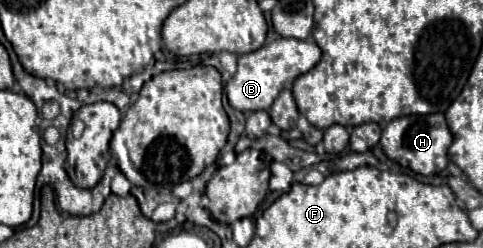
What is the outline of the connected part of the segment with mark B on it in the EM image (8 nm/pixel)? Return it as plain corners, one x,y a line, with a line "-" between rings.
278,37
272,43
260,47
258,51
246,53
238,57
238,71
232,75
232,79
226,83
226,95
230,107
238,111
268,111
278,97
278,93
290,85
296,77
310,71
322,57
320,47
308,39
284,39

